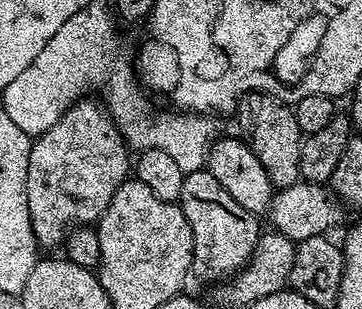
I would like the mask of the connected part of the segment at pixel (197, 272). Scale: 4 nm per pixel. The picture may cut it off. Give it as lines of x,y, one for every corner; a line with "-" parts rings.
209,171
188,172
181,182
181,194
177,201
189,222
193,236
193,258
191,276
203,284
218,285
235,275
246,265
247,259
259,245
261,227
252,213
231,197
225,186
213,178

